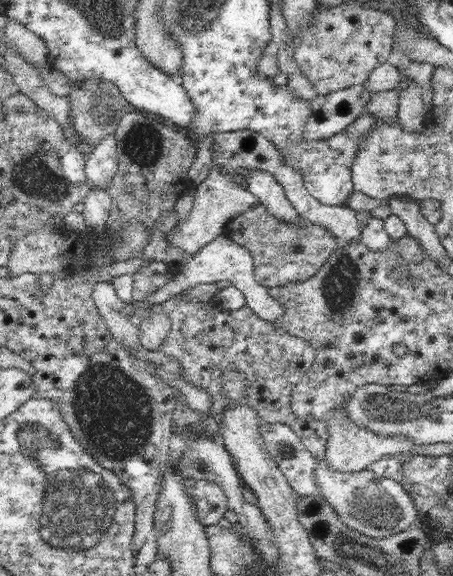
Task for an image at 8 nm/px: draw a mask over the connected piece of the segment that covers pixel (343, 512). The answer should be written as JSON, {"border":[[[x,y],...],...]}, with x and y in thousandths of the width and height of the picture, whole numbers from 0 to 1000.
{"border":[[[711,797],[693,807],[693,839],[700,852],[706,852],[728,878],[742,885],[751,905],[790,925],[830,936],[861,934],[898,922],[925,901],[914,872],[887,837],[834,828],[812,814],[755,821],[733,814],[722,800]]]}

